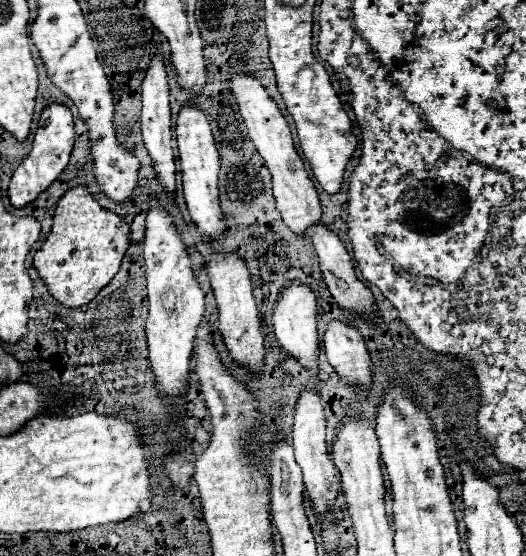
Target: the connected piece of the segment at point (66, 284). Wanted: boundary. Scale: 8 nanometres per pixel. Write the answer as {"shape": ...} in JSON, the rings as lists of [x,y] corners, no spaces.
{"shape":[[[73,186],[61,196],[55,208],[53,228],[33,256],[33,266],[55,300],[69,308],[79,308],[89,304],[95,294],[111,282],[129,244],[129,224],[125,218],[101,208],[87,186]]]}

